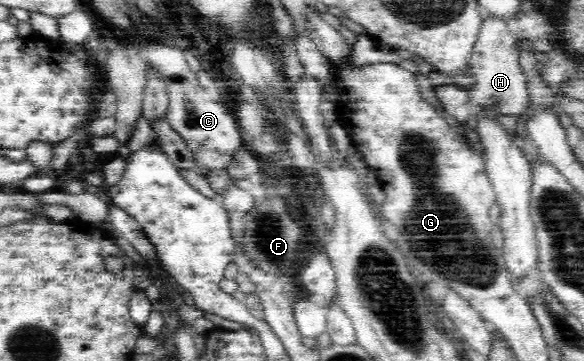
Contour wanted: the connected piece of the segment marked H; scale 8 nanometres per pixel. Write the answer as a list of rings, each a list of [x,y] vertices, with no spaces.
[[[485,17],[477,41],[463,65],[464,73],[474,76],[475,83],[466,87],[471,103],[475,107],[487,109],[501,115],[513,116],[516,127],[512,137],[513,144],[523,153],[530,166],[535,169],[544,164],[539,148],[527,131],[531,119],[531,99],[527,92],[527,78],[519,66],[518,38],[508,30],[505,20]]]

